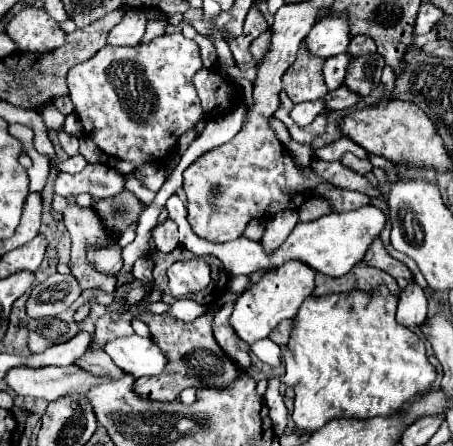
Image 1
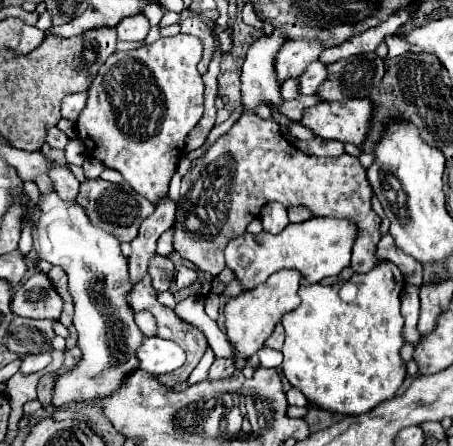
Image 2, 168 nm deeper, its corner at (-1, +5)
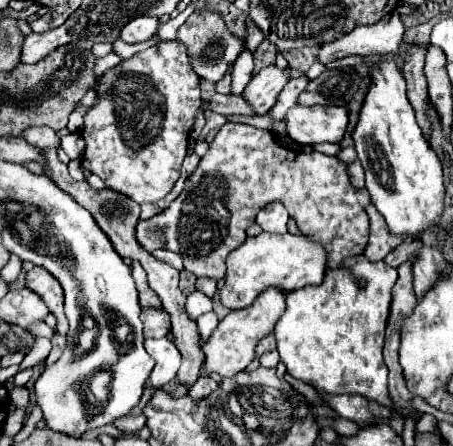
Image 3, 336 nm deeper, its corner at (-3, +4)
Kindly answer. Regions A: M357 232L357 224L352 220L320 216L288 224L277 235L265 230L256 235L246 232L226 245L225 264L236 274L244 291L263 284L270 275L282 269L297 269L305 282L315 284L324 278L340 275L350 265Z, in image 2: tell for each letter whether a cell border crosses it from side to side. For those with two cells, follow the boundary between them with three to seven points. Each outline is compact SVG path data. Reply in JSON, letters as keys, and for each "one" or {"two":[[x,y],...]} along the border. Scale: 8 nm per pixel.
{"A":"one"}

